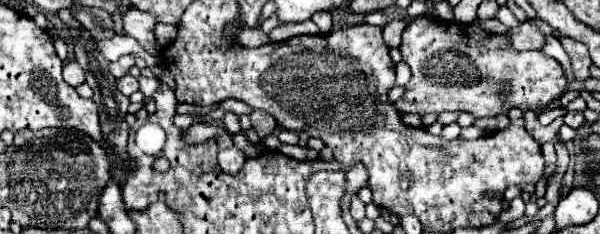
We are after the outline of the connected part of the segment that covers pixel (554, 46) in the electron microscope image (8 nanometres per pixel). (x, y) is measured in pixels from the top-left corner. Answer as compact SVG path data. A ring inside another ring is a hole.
M548 36L548 38L546 38L546 46L542 48L542 52L548 54L548 56L552 56L552 58L556 58L556 60L562 64L562 68L564 68L564 72L566 72L566 78L568 78L568 80L574 80L574 72L572 72L570 58L568 58L568 54L564 52L562 44L560 44L556 38Z

